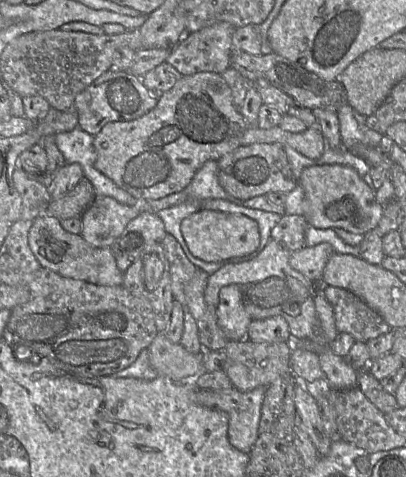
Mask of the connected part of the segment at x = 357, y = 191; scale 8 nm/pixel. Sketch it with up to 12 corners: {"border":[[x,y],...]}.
{"border":[[303,169],[307,223],[366,234],[380,205],[358,172]]}

